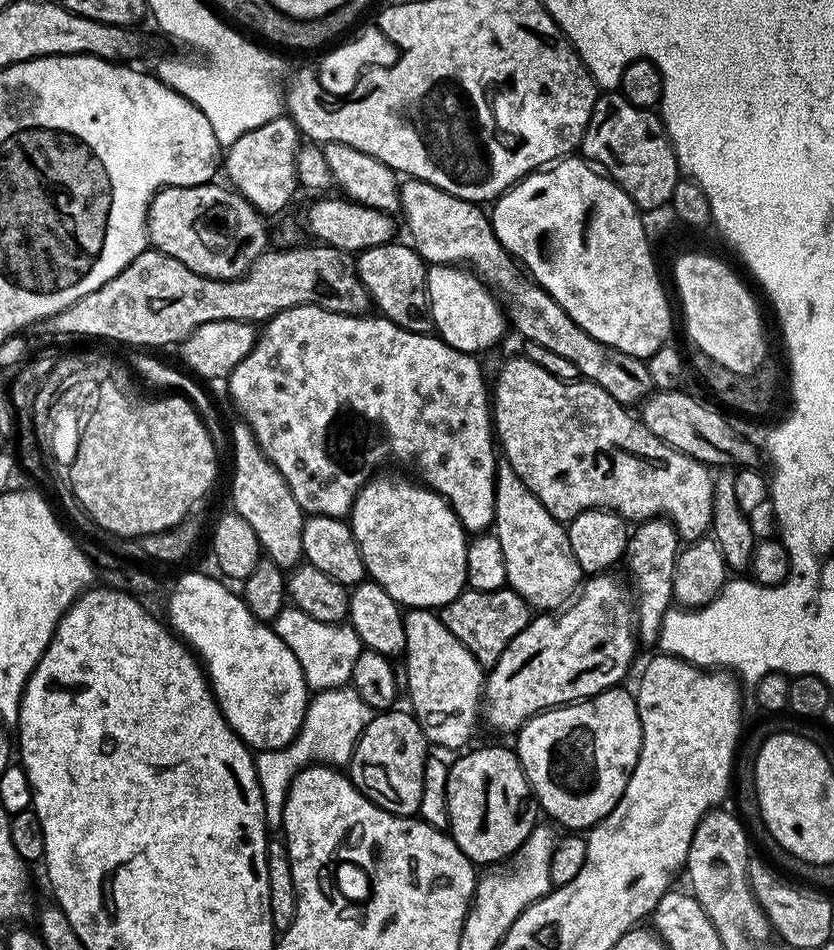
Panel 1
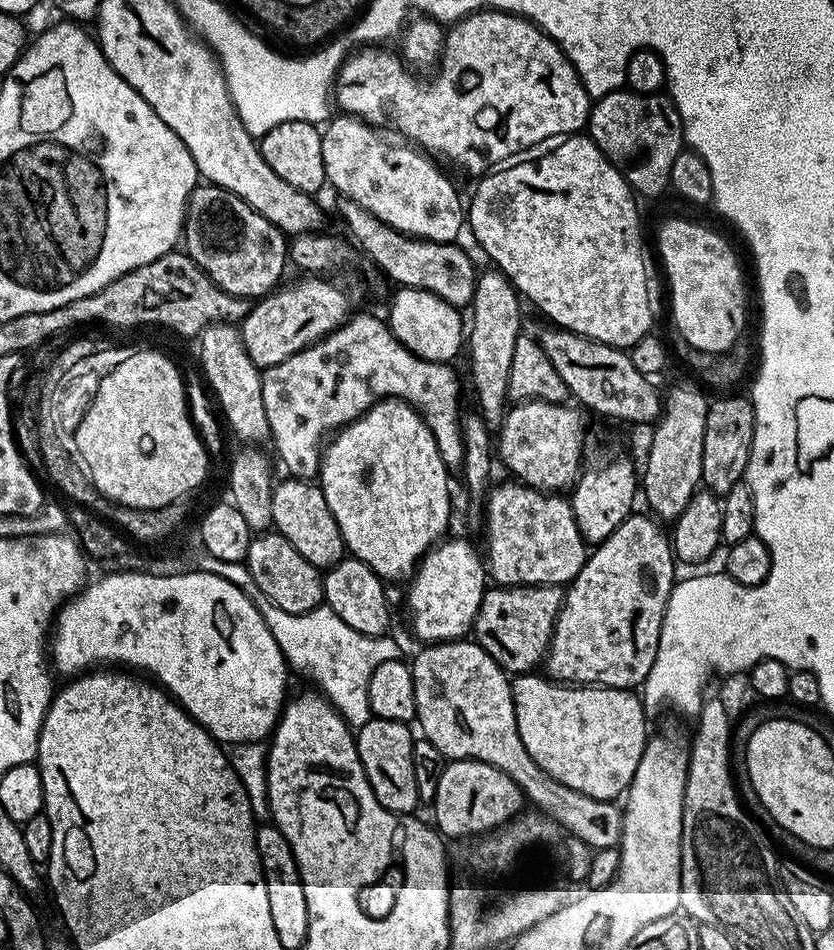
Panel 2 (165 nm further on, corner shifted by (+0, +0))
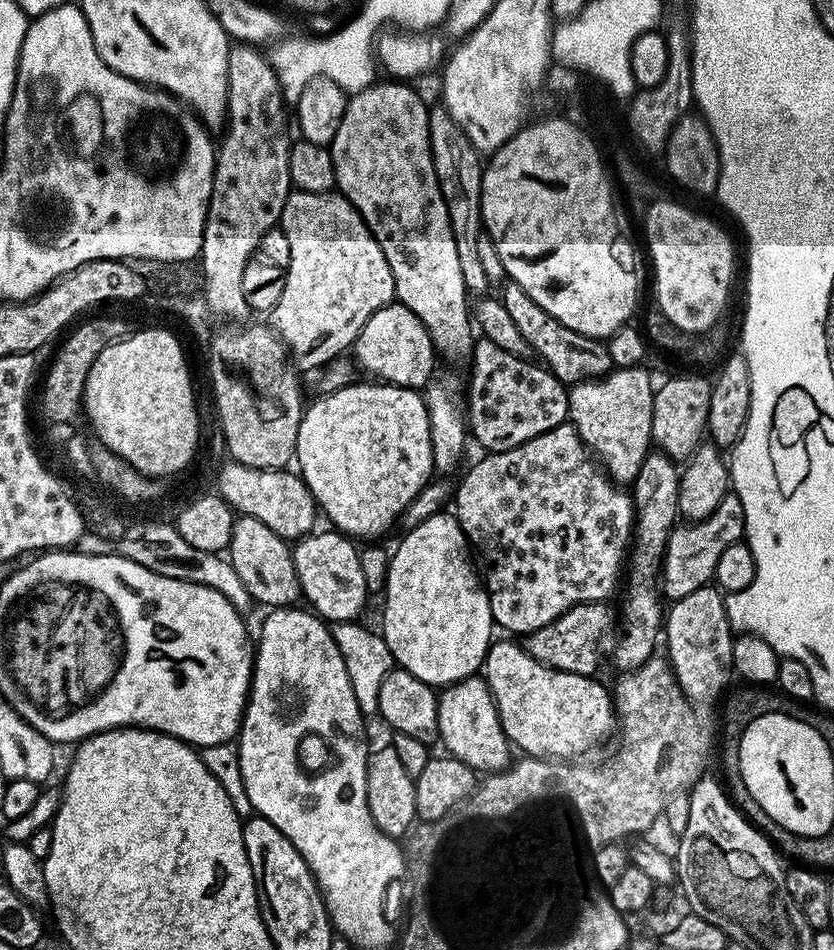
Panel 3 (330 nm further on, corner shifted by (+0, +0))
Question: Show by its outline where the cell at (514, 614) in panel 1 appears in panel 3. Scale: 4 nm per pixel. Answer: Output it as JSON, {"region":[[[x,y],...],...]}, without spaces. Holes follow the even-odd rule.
{"region":[[[604,602],[576,604],[566,614],[523,637],[522,647],[540,664],[579,676],[595,677],[600,668],[600,643],[611,637],[612,612]]]}

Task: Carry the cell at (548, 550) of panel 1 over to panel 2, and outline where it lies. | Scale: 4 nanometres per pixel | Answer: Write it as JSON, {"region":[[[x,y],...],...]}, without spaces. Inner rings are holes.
{"region":[[[499,270],[481,271],[476,277],[476,289],[470,305],[470,331],[466,336],[466,356],[472,363],[472,388],[480,403],[478,415],[489,429],[499,429],[509,407],[510,361],[514,358],[514,342],[522,334],[520,304],[522,297],[508,277]]]}

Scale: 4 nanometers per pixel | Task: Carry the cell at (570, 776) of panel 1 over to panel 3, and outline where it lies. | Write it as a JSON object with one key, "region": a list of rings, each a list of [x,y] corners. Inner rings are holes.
{"region":[[[497,639],[488,650],[482,675],[488,681],[500,721],[509,741],[521,753],[532,758],[576,758],[591,746],[592,740],[604,740],[613,735],[618,724],[618,713],[614,707],[614,696],[599,684],[599,679],[579,676],[562,670],[548,668],[533,658],[519,643]]]}

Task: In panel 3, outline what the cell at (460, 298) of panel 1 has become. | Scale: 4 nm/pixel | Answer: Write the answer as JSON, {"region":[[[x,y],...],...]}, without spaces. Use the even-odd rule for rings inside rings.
{"region":[[[399,302],[385,304],[368,319],[356,339],[355,352],[355,363],[372,375],[369,377],[395,384],[397,388],[423,389],[437,371],[438,353],[426,326],[422,326],[418,314]]]}

